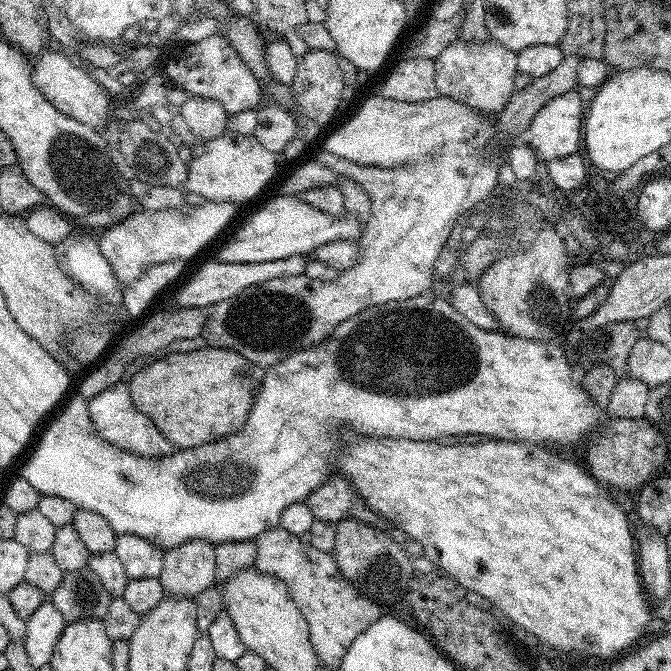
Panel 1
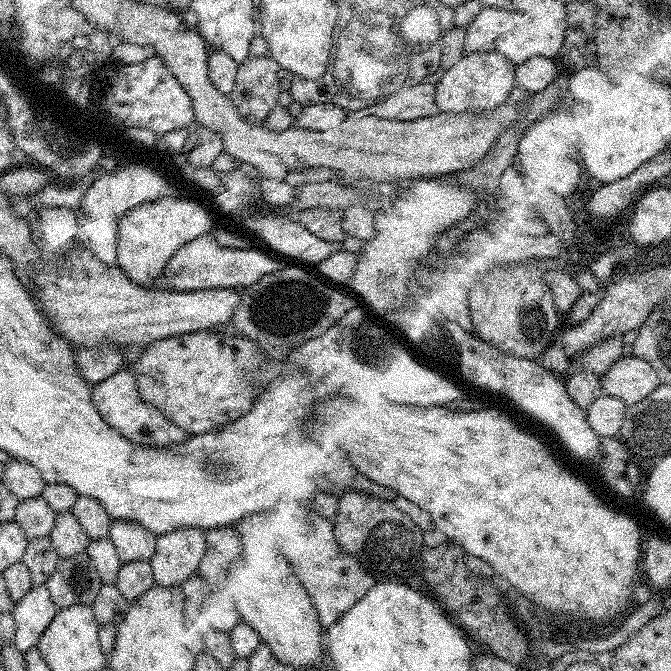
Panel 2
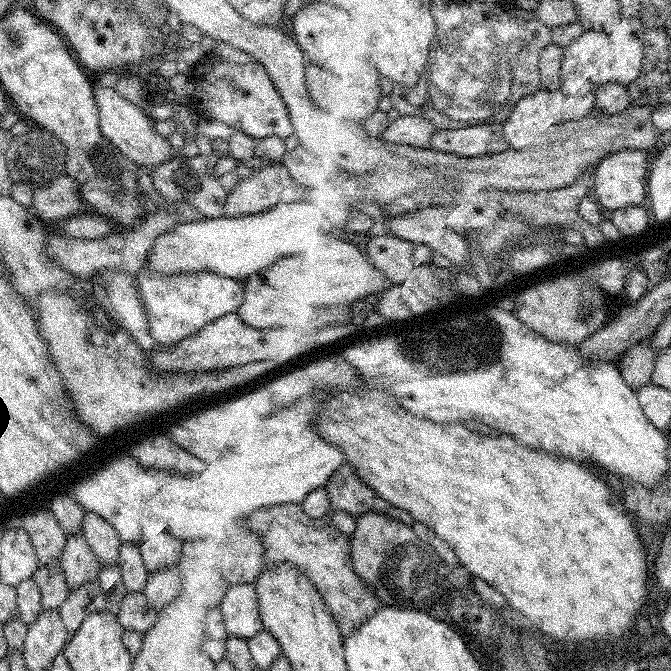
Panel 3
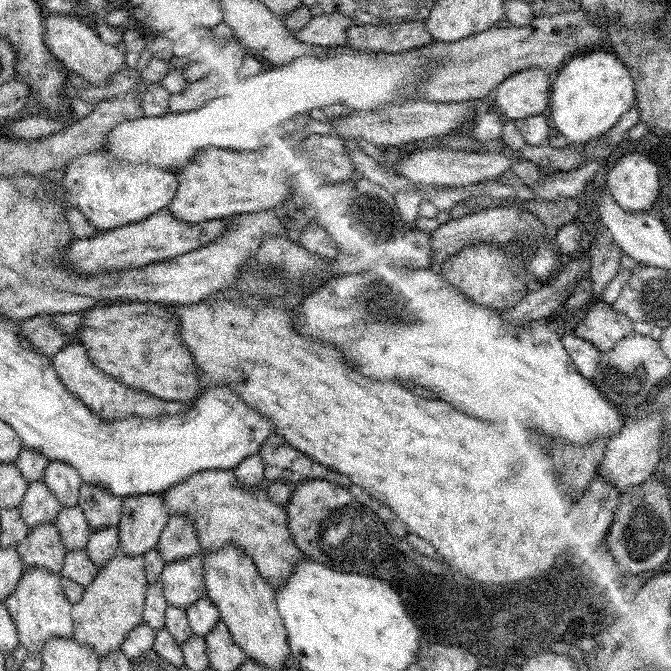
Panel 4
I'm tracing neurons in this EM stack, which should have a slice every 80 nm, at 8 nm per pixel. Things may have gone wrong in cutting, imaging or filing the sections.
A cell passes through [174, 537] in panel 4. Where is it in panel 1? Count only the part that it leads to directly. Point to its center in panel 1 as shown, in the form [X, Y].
[232, 555]

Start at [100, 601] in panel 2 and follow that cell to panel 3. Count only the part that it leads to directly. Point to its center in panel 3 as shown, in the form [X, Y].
[137, 614]

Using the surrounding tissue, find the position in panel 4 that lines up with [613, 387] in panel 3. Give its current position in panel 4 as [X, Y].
[540, 341]

